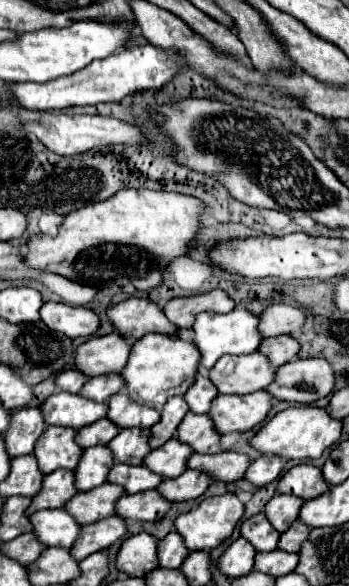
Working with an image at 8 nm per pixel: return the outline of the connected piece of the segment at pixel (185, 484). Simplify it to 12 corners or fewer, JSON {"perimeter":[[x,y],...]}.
{"perimeter":[[198,470],[164,478],[156,488],[168,502],[206,492],[212,478]]}

